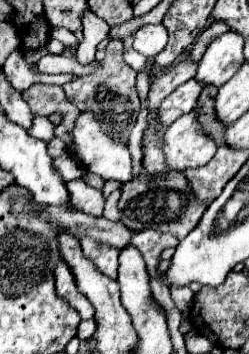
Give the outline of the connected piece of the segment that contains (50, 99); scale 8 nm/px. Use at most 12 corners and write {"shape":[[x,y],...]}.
{"shape":[[36,84],[22,98],[32,114],[62,114],[56,136],[70,148],[80,110],[58,86]]}

